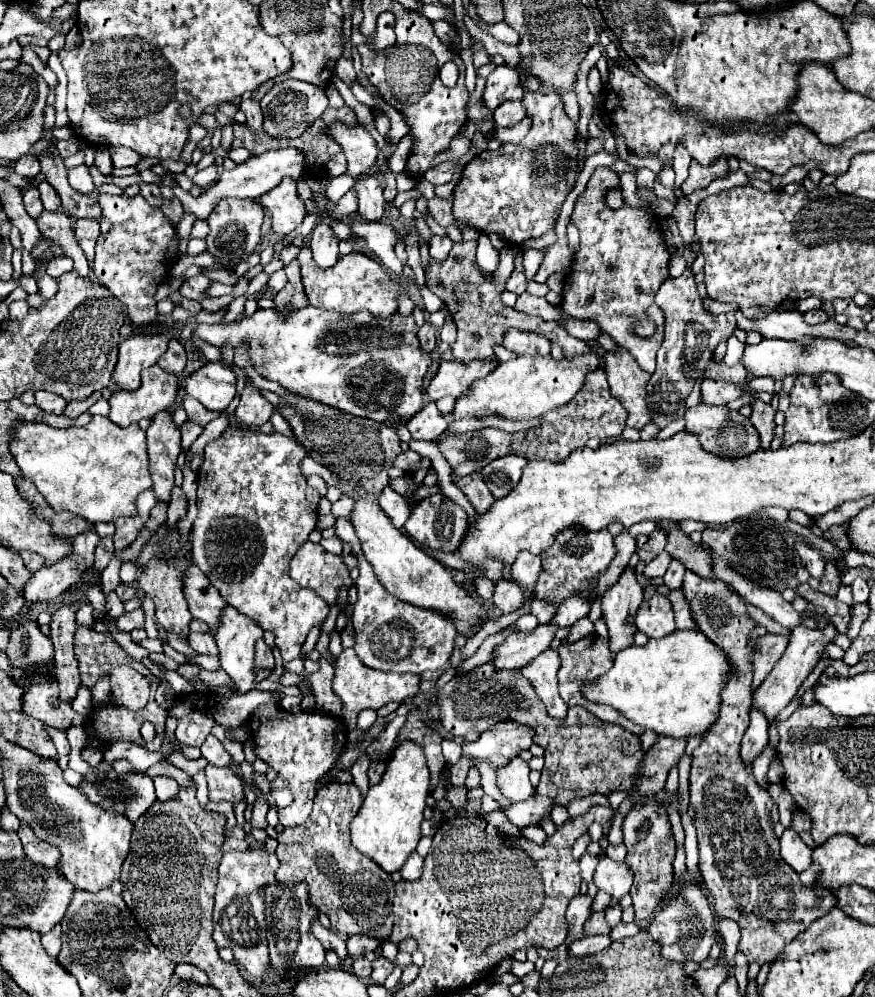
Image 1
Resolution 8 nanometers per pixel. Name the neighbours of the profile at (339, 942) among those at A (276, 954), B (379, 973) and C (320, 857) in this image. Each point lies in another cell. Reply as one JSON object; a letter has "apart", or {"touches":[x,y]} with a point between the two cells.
{"A":{"touches":[316,936]},"B":"apart","C":{"touches":[339,933]}}

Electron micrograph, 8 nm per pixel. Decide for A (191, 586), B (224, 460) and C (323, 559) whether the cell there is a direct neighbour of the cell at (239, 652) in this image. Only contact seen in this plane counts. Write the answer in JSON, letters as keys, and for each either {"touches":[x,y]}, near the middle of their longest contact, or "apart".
{"A":{"touches":[219,618]},"B":{"touches":[245,616]},"C":"apart"}

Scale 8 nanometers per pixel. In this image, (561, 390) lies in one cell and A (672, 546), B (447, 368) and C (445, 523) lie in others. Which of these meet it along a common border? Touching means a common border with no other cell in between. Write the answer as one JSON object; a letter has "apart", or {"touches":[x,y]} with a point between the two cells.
{"A":"apart","B":{"touches":[478,379]},"C":"apart"}

